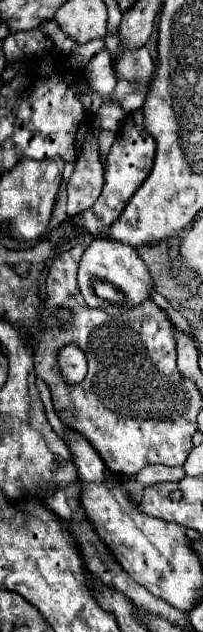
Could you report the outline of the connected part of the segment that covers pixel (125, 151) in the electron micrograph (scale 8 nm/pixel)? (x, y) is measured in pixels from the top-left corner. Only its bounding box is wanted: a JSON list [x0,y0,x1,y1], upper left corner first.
[72,109,154,235]

